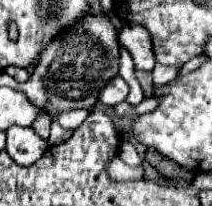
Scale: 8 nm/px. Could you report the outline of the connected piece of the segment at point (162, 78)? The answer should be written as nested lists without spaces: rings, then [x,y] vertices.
[[[156,64],[156,68],[152,70],[152,80],[154,80],[154,88],[160,88],[168,82],[172,82],[178,74],[180,66],[162,66],[162,64]]]

